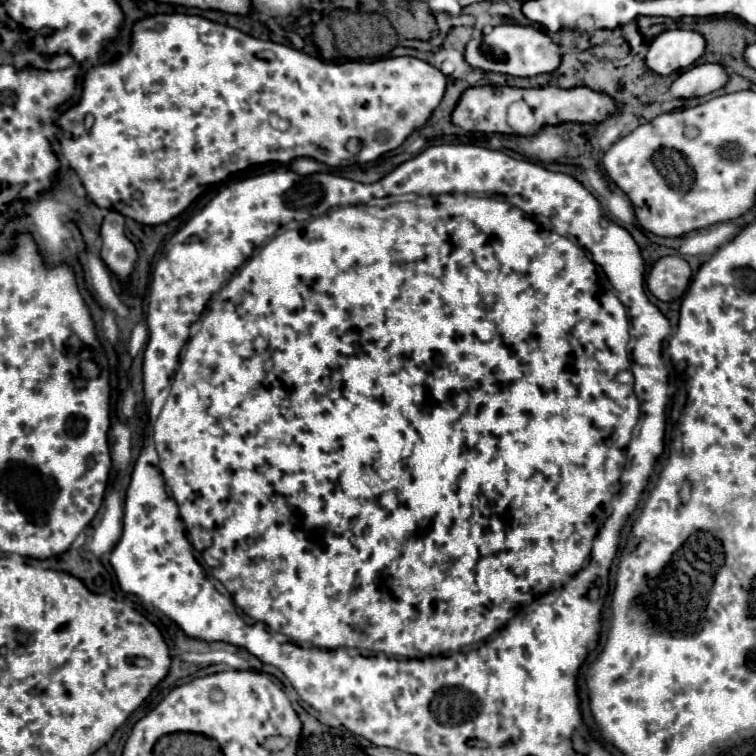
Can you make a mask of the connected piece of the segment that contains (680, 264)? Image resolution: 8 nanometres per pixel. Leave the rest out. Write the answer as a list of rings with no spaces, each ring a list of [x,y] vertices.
[[[662,257],[654,263],[648,275],[648,289],[660,301],[674,301],[688,289],[692,271],[682,257]]]

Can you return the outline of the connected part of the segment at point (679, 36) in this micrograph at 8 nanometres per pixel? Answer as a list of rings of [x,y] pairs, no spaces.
[[[674,29],[660,33],[646,55],[646,65],[658,75],[672,75],[692,67],[704,55],[704,37],[696,31]]]

